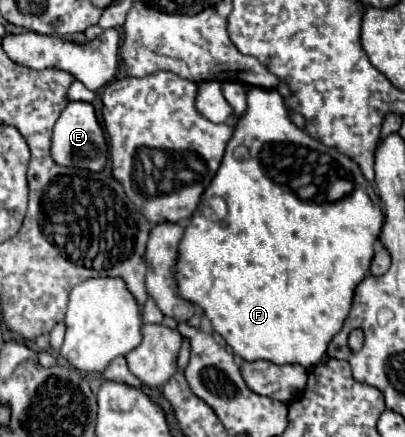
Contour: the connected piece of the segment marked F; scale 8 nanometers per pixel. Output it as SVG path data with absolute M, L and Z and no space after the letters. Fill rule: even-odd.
M251 87L249 95L247 95L247 109L241 117L237 117L237 125L233 131L231 141L227 143L227 151L225 157L221 161L221 167L217 171L217 175L213 177L211 185L207 187L207 191L203 193L204 199L210 197L221 197L225 199L229 213L225 217L225 221L215 223L205 219L199 211L193 213L191 223L185 229L185 235L181 239L179 245L179 253L181 257L177 259L177 285L179 285L179 293L181 297L185 297L187 301L193 301L195 305L199 305L205 315L209 317L213 329L227 341L227 345L233 349L235 355L243 357L245 361L257 361L257 359L265 359L265 361L273 361L275 365L289 365L289 363L297 363L303 365L305 369L311 369L313 365L317 365L325 351L327 345L331 343L331 339L341 331L345 317L349 315L349 309L353 305L353 293L355 287L363 281L363 277L369 273L369 265L373 259L373 251L375 251L375 241L381 235L383 229L383 211L381 211L381 203L377 201L377 209L371 201L369 193L369 183L363 177L359 165L355 161L351 161L347 155L339 153L337 149L331 149L327 145L323 145L321 141L309 137L303 129L295 127L289 119L287 107L283 103L283 97L279 95L277 89L261 89L261 87ZM239 145L247 145L251 151L251 159L249 161L235 161L233 159L233 149ZM335 181L349 181L355 187L355 193L347 193L341 197L331 197L329 187Z

